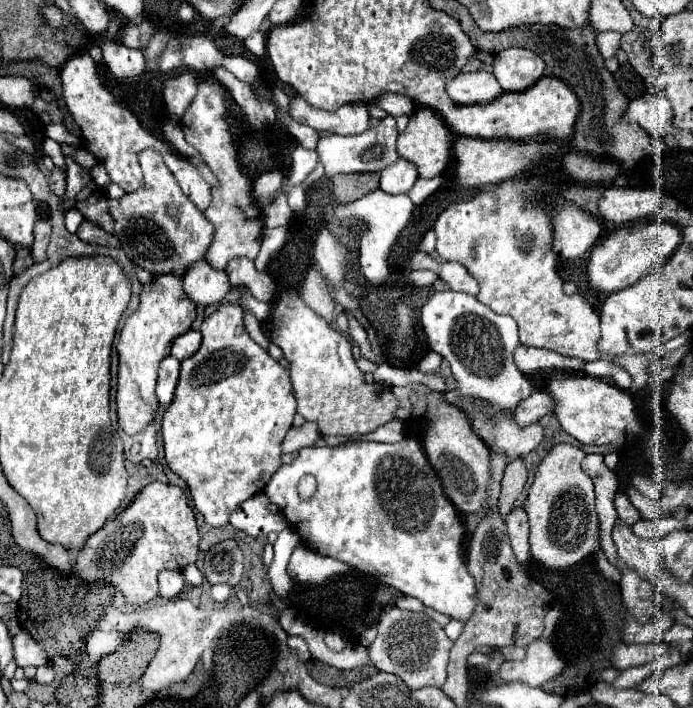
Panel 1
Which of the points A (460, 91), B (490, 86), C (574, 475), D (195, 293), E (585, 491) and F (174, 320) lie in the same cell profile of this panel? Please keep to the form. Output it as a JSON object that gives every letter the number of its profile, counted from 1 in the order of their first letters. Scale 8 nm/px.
{"A":1,"B":1,"C":2,"D":3,"E":2,"F":4}

